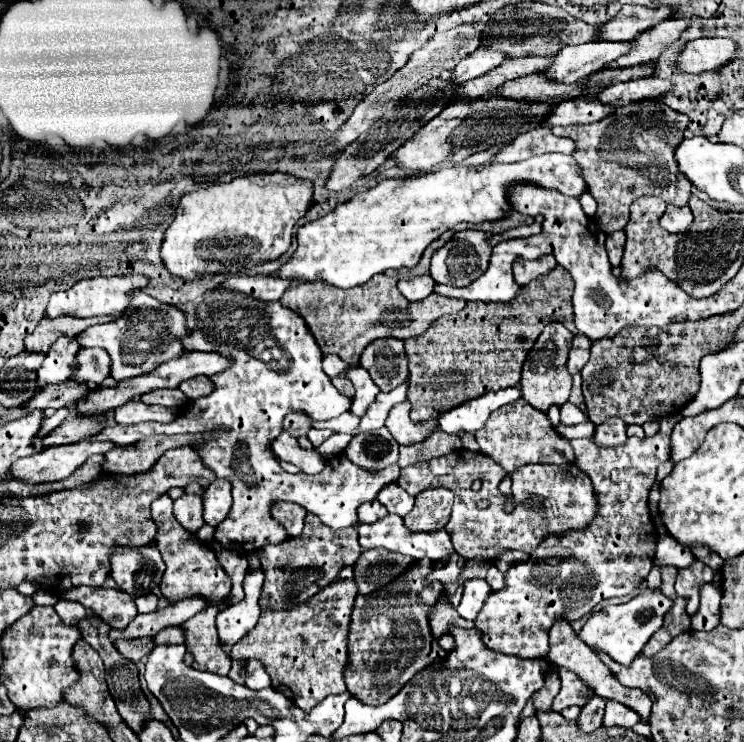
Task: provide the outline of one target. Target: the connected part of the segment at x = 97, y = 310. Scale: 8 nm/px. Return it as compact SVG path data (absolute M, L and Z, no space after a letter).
M132 274L132 276L110 276L110 278L104 278L104 276L98 276L98 278L90 278L90 280L80 280L76 282L70 290L64 290L62 292L54 292L50 296L50 302L48 302L48 308L44 312L46 318L56 318L56 316L76 316L76 318L92 318L92 316L106 316L106 314L112 314L112 316L118 316L120 312L126 310L128 302L130 302L130 292L134 290L140 290L148 284L148 278L146 276L140 276L140 274Z

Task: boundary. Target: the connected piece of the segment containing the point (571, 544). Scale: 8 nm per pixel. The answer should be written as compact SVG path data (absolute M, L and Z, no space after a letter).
M682 414L668 416L668 418L662 420L662 426L660 426L660 430L658 430L656 436L652 436L652 438L628 438L626 444L616 446L616 448L600 448L600 446L596 446L592 440L572 440L572 442L570 442L572 448L574 448L574 454L576 454L574 464L576 464L578 468L584 468L584 472L590 476L590 480L592 480L592 484L594 484L594 490L596 490L596 494L598 494L598 502L600 502L600 512L598 512L598 516L594 518L594 522L592 522L584 532L572 530L572 532L566 532L566 534L548 538L544 544L548 544L550 548L554 548L552 544L556 544L556 554L554 554L554 552L550 554L550 552L546 552L546 550L542 552L542 548L540 548L538 554L530 554L530 560L528 560L528 562L524 562L524 564L514 564L514 566L506 572L506 586L504 586L502 590L492 592L492 594L488 596L488 600L484 602L480 614L478 614L476 620L474 620L476 628L478 628L478 630L482 632L482 636L484 636L484 644L486 644L490 650L502 652L502 654L512 654L512 656L518 656L518 658L546 658L546 656L548 656L548 648L550 648L550 646L548 646L548 628L550 628L550 624L554 622L554 618L564 616L564 618L572 620L572 618L574 618L574 616L572 616L572 608L580 608L580 616L582 616L582 614L590 612L600 600L606 600L606 598L612 598L612 596L626 596L626 594L636 592L636 588L644 582L644 578L648 576L648 572L650 572L650 568L652 568L650 546L654 544L654 548L656 548L656 526L654 526L654 520L652 520L652 516L650 516L650 512L648 512L648 492L650 492L650 488L652 488L652 484L654 484L654 480L656 480L656 468L658 468L658 464L660 464L662 460L670 460L670 450L672 450L672 448L670 448L670 434L672 434L674 424L676 424L680 418L682 418Z

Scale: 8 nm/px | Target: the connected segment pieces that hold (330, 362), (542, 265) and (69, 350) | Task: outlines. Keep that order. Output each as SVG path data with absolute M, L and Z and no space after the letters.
M332 354L324 356L324 372L326 372L330 378L340 376L346 368L348 368L348 364L344 364L342 360L338 360L336 356L332 356Z
M544 254L540 258L536 258L536 260L520 258L520 260L514 262L514 278L516 278L516 282L520 286L526 286L532 280L536 280L538 276L548 274L554 266L556 266L556 260L554 260L552 254Z
M62 336L60 340L56 340L56 344L52 344L52 348L48 350L46 360L38 372L34 394L38 394L46 384L66 382L72 376L72 372L76 372L78 350L80 346L76 344L76 340L68 336Z

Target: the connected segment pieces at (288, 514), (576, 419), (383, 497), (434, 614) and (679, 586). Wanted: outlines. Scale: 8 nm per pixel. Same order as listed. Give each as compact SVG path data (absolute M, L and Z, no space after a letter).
M276 502L272 506L272 516L276 522L280 522L284 526L284 530L288 532L288 538L292 538L302 532L306 510L292 502Z
M566 402L560 410L562 410L560 422L562 422L564 426L574 426L574 424L580 424L580 422L586 420L586 414L584 414L578 406L574 406L574 404L570 404L570 402Z
M392 482L392 484L386 484L378 492L378 502L382 502L388 508L388 512L398 514L398 516L406 516L412 510L414 498L408 492L404 492L396 482Z
M442 594L441 599L434 604L432 612L428 614L428 624L432 626L432 638L438 642L444 634L450 632L450 626L460 626L460 628L472 628L474 624L464 620L452 604L448 604L446 595Z
M696 560L692 568L682 568L678 570L676 578L676 594L686 600L686 612L694 614L698 610L698 600L700 600L700 586L710 582L714 578L714 570L706 566L704 562Z

